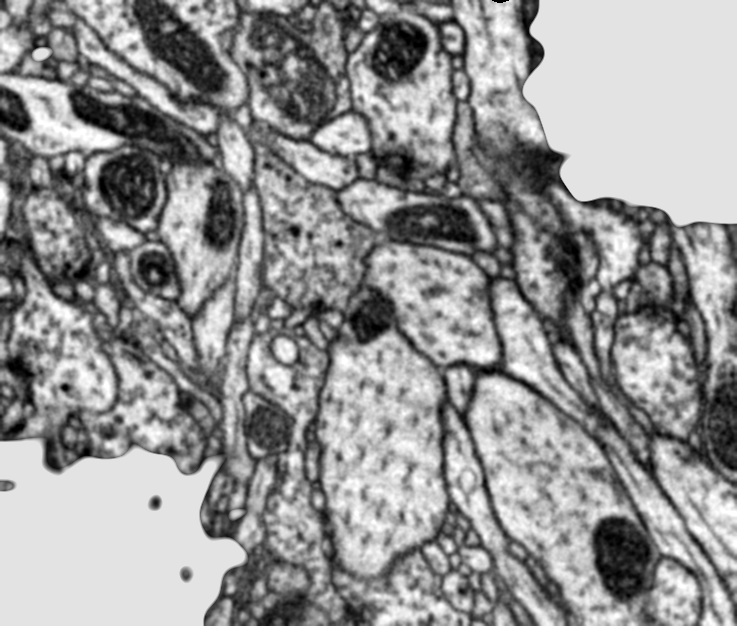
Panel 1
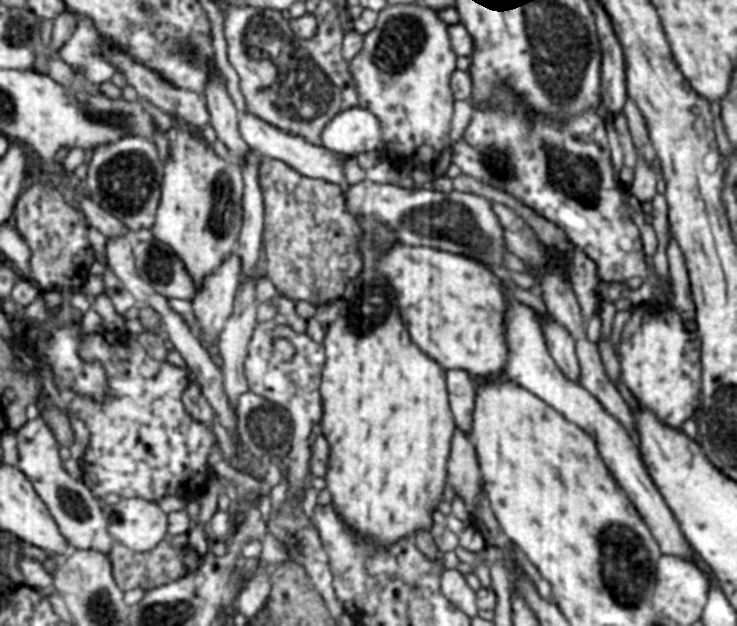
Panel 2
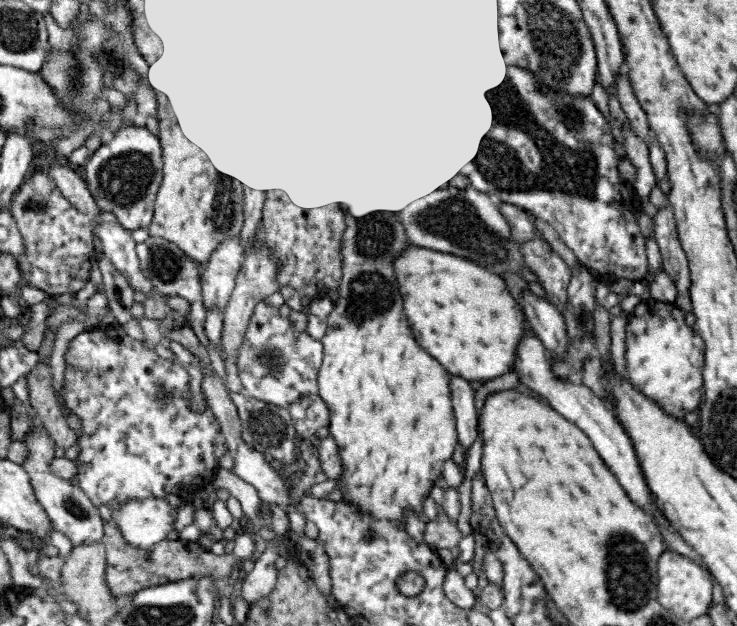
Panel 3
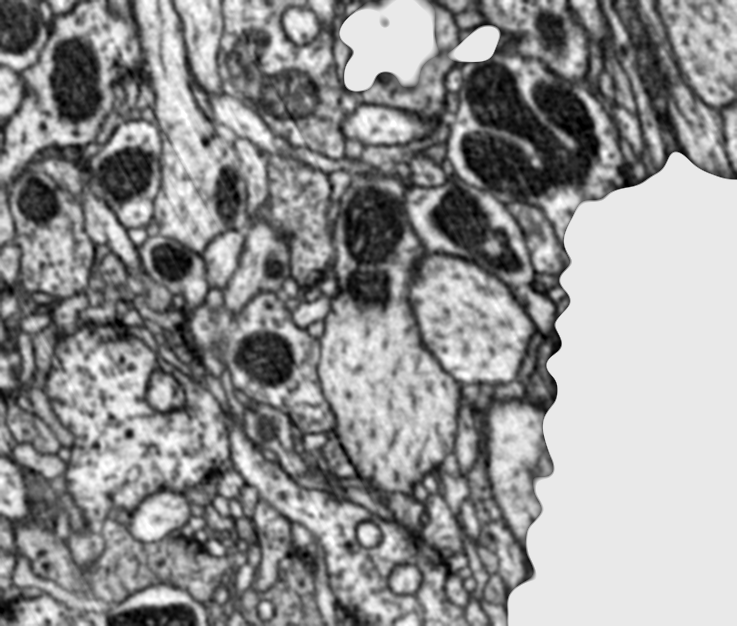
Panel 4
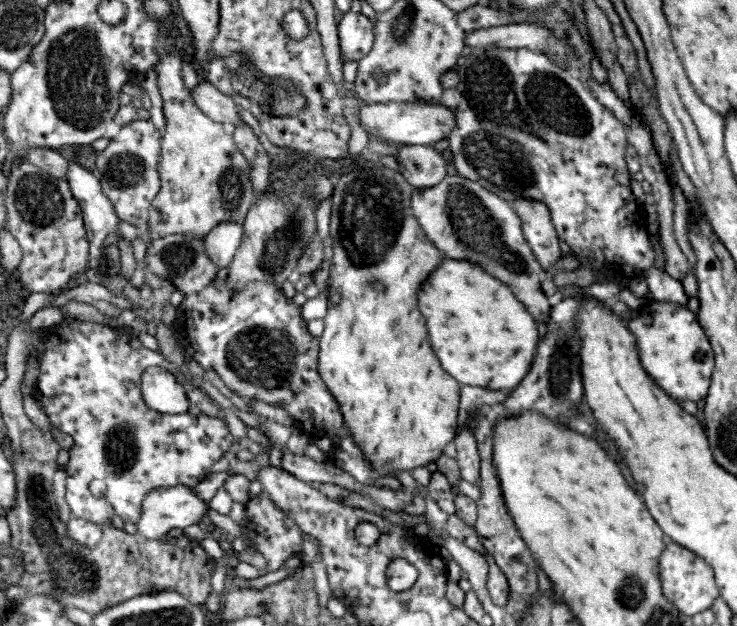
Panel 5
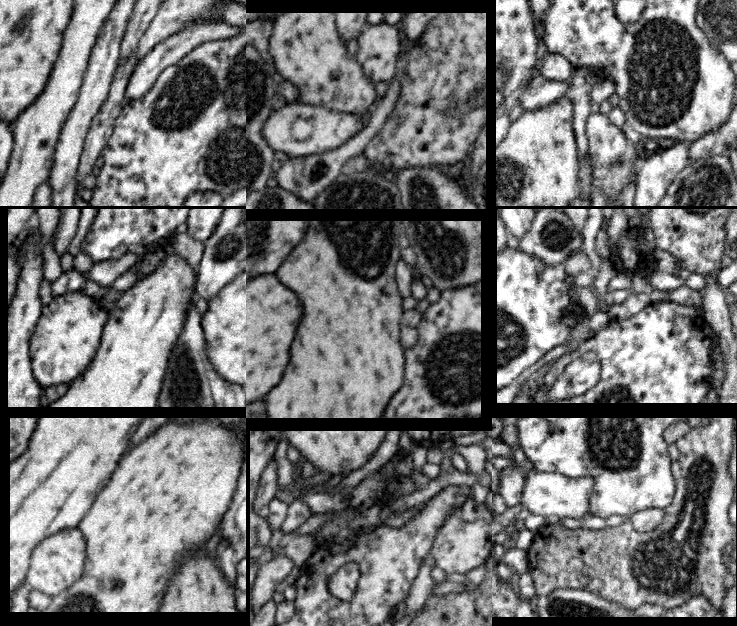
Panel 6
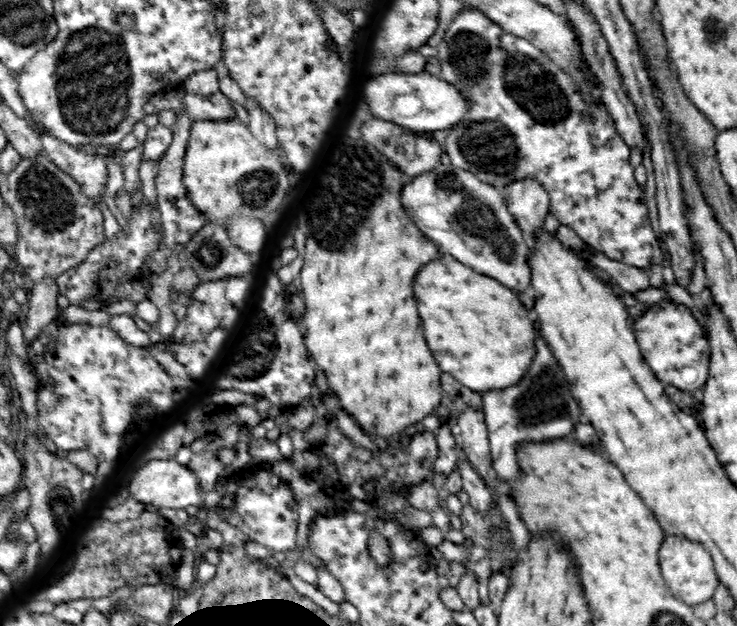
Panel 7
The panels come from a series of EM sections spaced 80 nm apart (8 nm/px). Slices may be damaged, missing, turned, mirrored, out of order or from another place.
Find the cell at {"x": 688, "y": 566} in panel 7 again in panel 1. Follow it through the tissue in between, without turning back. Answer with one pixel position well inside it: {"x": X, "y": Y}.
{"x": 674, "y": 601}

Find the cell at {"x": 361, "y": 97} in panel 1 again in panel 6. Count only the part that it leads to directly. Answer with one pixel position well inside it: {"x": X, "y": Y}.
{"x": 306, "y": 49}

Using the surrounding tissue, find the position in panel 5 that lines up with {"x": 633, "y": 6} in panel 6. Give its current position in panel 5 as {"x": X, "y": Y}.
{"x": 107, "y": 9}

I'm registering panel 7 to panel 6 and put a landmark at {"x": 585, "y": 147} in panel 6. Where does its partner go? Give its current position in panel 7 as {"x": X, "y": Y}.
{"x": 171, "y": 160}

